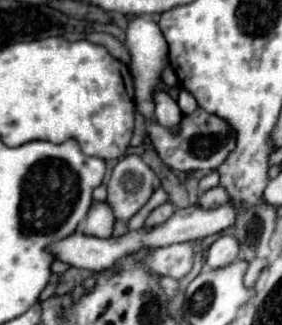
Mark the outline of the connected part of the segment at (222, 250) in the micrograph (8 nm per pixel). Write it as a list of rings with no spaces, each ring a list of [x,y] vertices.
[[[230,233],[220,235],[210,245],[208,255],[206,255],[206,263],[210,267],[224,267],[236,259],[238,259],[238,241],[234,241],[234,235],[230,235]]]

